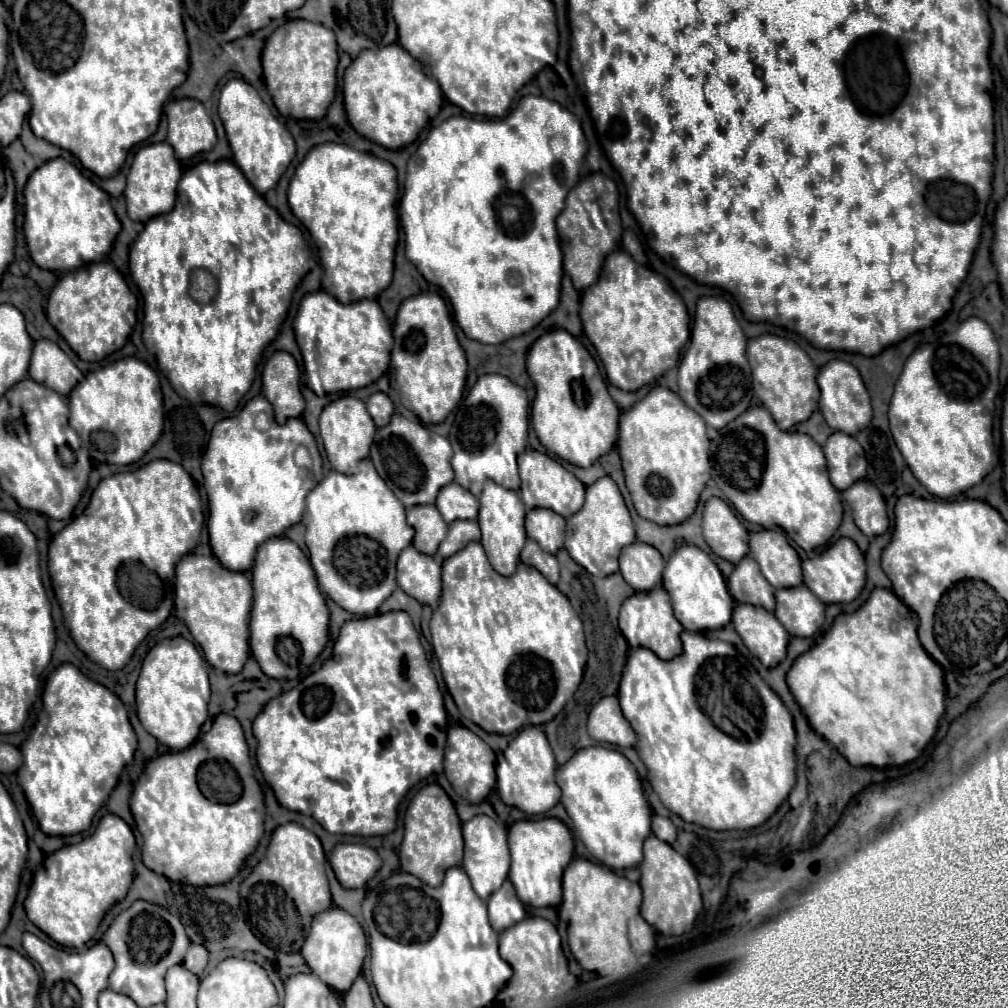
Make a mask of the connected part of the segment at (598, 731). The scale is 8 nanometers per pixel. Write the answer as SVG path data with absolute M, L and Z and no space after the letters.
M604 696L590 710L588 734L598 742L616 744L620 748L634 746L634 742L636 742L636 734L630 728L628 720L622 716L616 696Z

